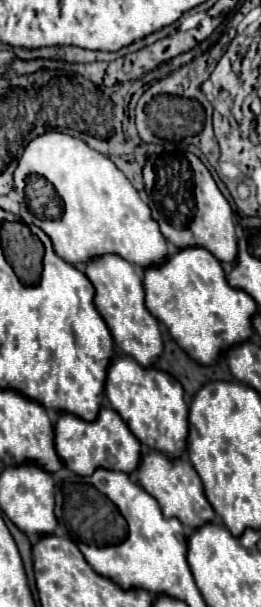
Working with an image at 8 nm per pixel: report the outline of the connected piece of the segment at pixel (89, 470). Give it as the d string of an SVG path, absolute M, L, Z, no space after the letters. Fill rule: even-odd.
M103 408L93 422L85 422L73 414L61 414L55 424L55 448L65 466L75 474L93 474L97 466L105 466L107 470L125 470L131 474L137 470L137 458L141 458L141 442L111 408Z

